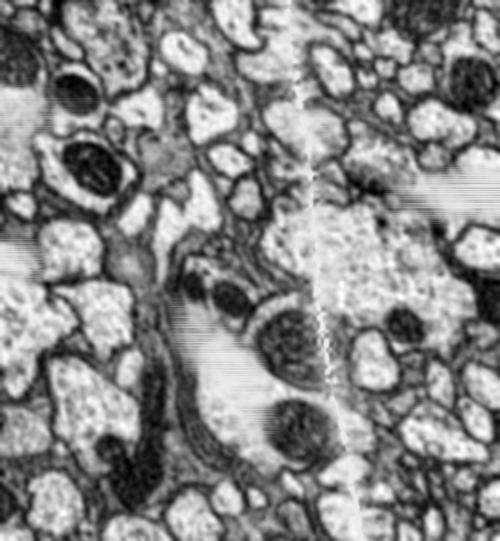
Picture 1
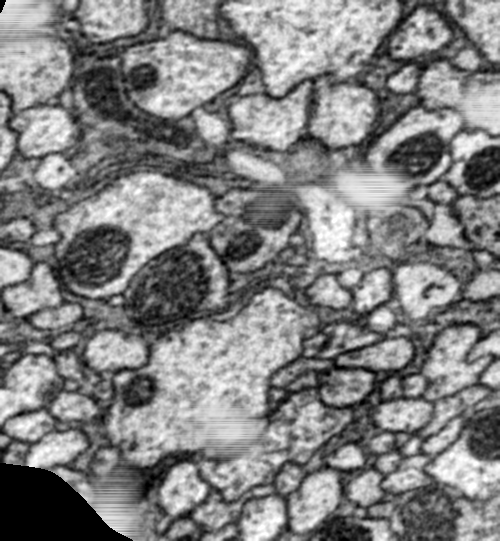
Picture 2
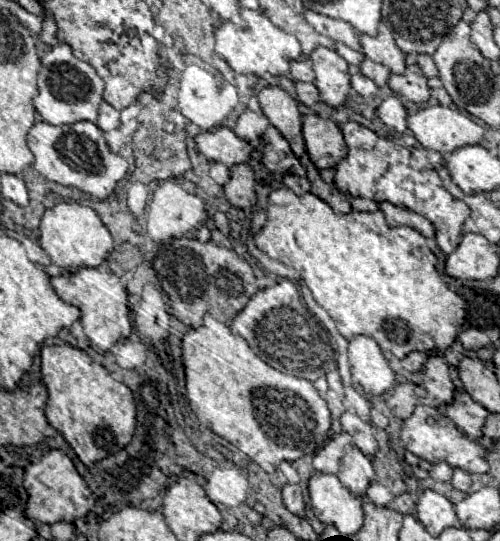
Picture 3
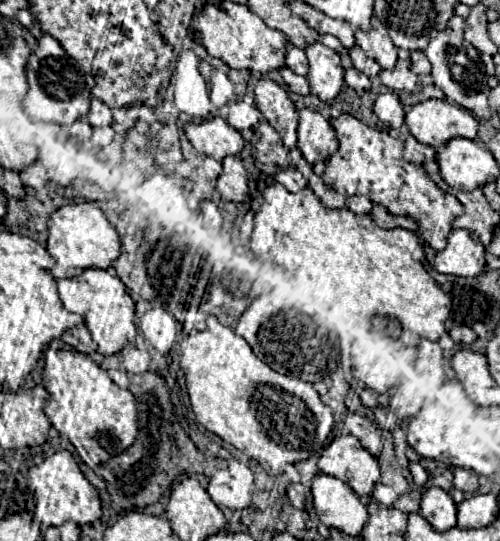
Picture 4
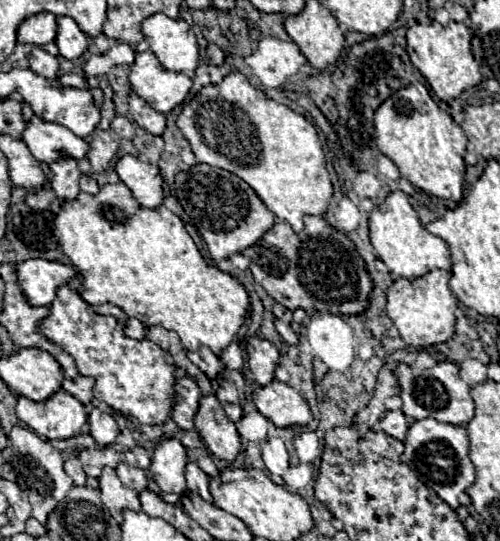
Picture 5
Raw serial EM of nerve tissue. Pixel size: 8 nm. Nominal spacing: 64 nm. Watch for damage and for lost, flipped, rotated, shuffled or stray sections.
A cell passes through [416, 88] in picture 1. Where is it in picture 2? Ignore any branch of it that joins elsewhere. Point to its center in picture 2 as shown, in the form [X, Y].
[364, 491]

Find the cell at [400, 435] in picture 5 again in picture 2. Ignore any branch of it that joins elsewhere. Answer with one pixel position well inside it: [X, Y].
[439, 191]

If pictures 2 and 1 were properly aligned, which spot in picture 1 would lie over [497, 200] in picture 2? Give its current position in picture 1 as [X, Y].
[99, 72]

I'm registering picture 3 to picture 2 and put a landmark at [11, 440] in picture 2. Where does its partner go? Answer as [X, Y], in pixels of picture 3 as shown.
[492, 436]

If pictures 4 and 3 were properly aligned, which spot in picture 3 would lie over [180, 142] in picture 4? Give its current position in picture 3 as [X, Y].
[185, 146]

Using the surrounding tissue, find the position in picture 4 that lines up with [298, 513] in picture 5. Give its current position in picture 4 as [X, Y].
[194, 25]

